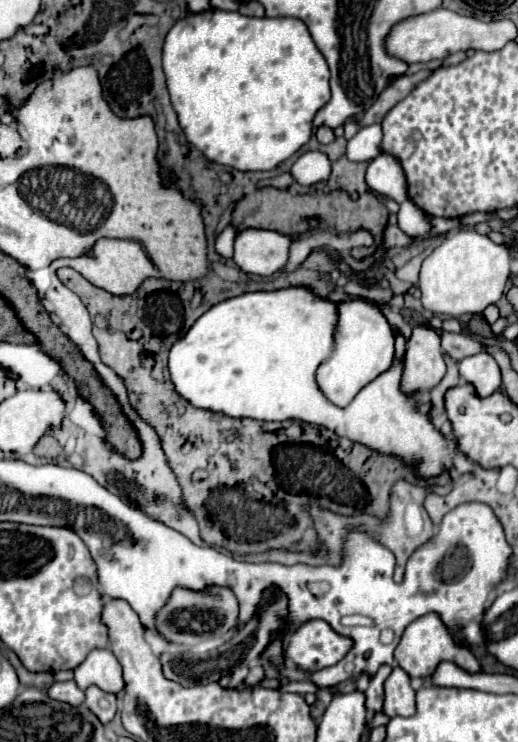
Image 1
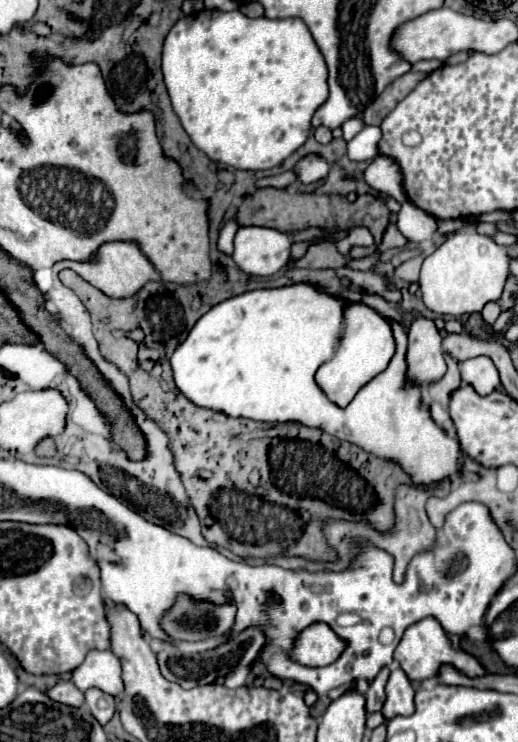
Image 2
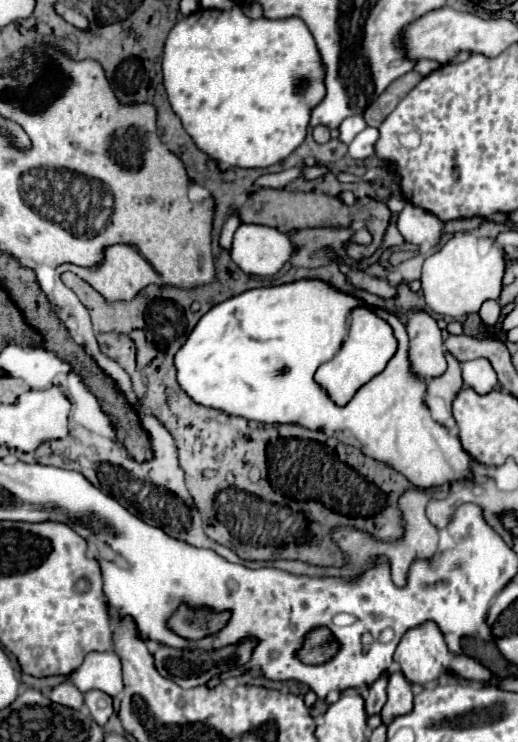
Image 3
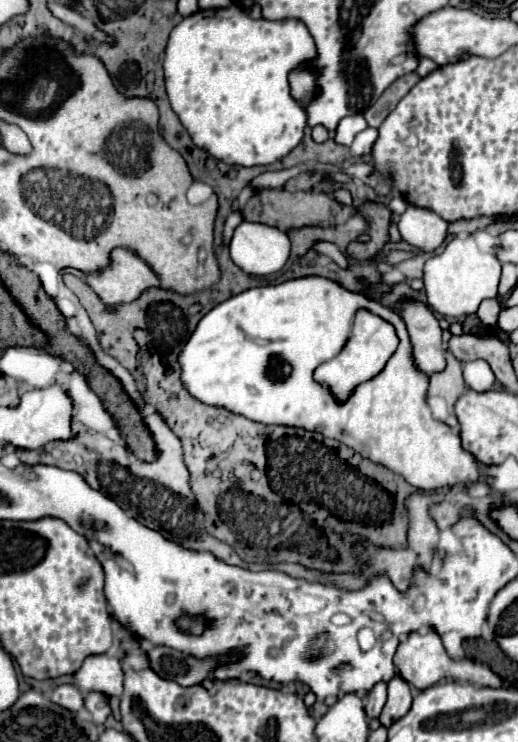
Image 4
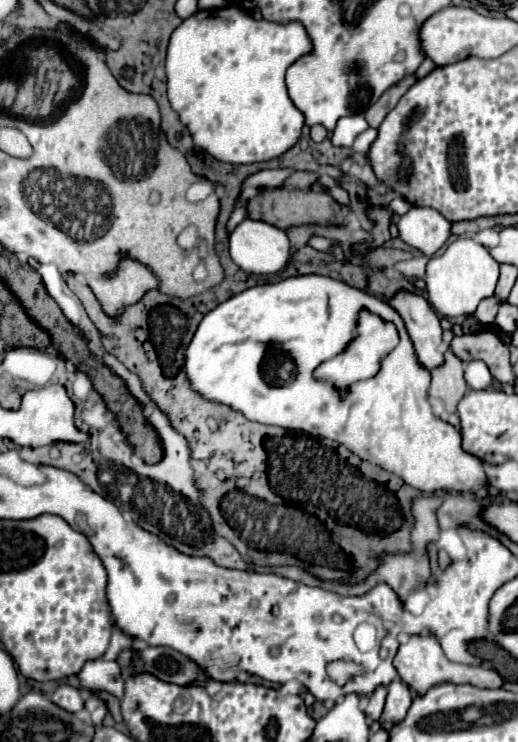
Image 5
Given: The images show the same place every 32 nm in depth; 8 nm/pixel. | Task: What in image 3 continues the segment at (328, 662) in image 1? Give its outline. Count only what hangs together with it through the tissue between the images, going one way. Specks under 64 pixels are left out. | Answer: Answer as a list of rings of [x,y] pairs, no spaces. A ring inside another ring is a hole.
[[[314,628],[304,636],[296,656],[304,664],[326,664],[336,656],[338,648],[340,646],[328,628]]]

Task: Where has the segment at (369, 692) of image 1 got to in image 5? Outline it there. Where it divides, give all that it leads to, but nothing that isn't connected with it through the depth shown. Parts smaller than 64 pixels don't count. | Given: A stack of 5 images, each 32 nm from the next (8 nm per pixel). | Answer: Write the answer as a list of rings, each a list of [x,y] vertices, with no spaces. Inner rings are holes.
[[[378,686],[372,694],[370,694],[370,700],[366,704],[366,716],[370,720],[378,720],[382,710],[384,710],[384,702],[386,702],[386,686]]]

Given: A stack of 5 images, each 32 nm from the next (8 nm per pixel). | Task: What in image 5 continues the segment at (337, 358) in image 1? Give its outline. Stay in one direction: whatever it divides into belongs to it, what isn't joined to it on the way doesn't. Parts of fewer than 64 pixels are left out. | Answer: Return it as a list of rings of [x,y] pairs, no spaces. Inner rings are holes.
[[[362,310],[358,314],[358,322],[356,322],[356,336],[352,338],[352,342],[346,346],[344,352],[340,352],[338,356],[326,360],[324,364],[320,364],[316,370],[314,370],[314,378],[316,380],[324,380],[324,382],[330,382],[336,390],[344,392],[348,390],[354,382],[360,382],[360,380],[366,380],[370,376],[374,376],[378,370],[380,370],[380,362],[388,356],[388,352],[392,352],[398,344],[398,332],[396,332],[396,326],[390,324],[390,322],[384,322],[380,316],[368,312],[368,310]]]

